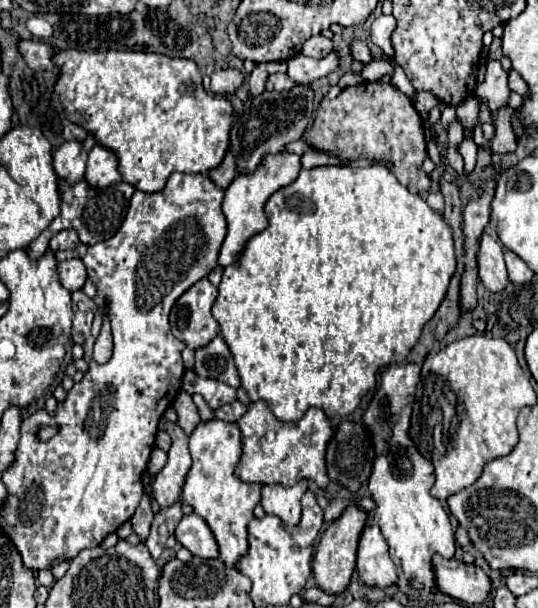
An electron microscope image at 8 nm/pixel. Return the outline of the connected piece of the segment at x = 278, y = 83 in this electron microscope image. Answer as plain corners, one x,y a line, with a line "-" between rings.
272,74
266,82
266,90
274,90
274,92
284,92
290,90
294,84
288,78
288,74

